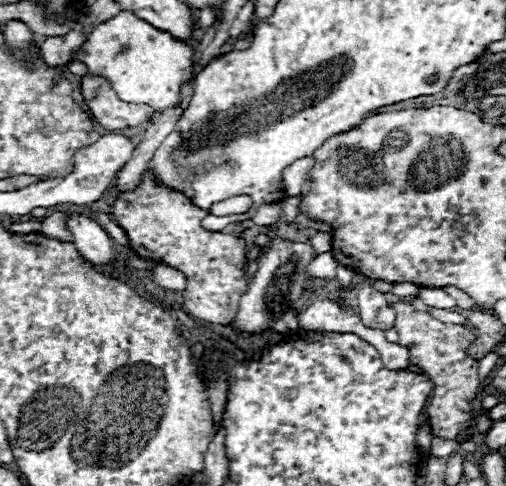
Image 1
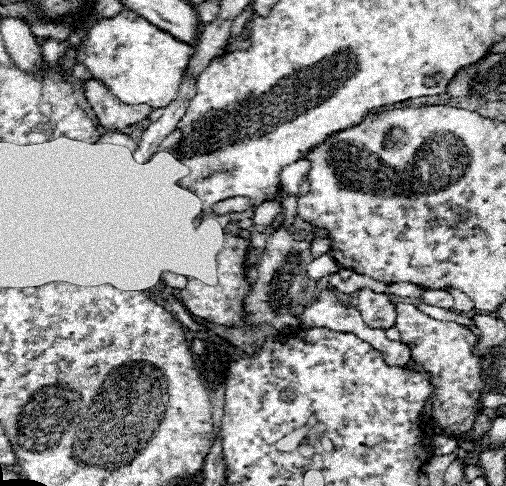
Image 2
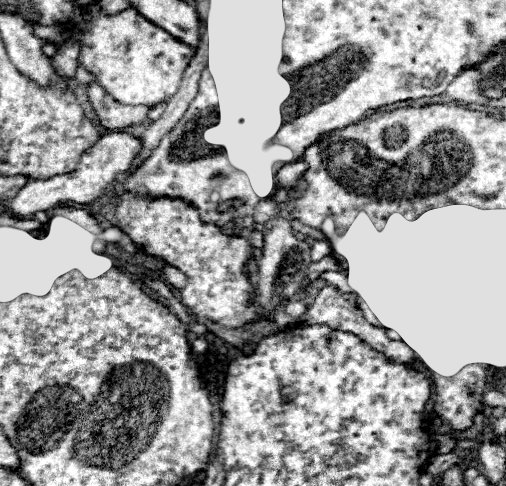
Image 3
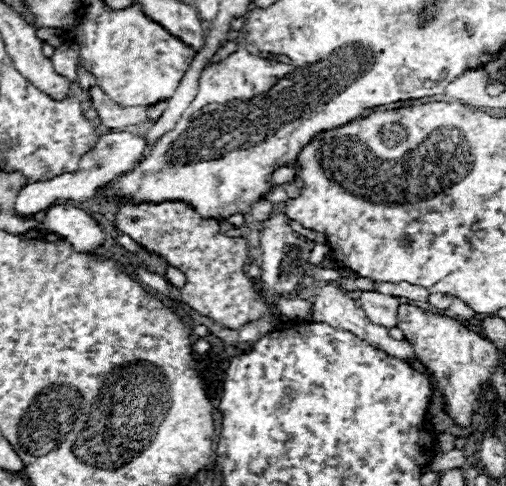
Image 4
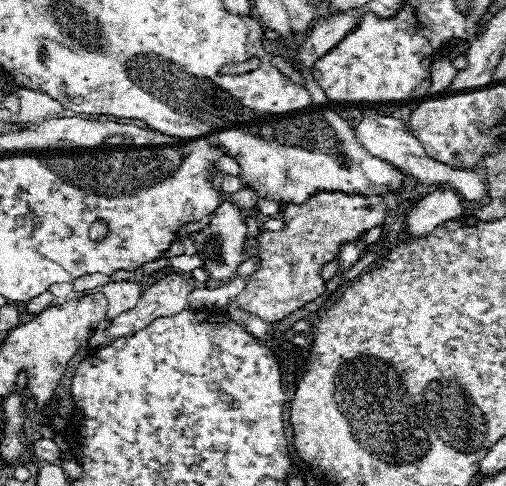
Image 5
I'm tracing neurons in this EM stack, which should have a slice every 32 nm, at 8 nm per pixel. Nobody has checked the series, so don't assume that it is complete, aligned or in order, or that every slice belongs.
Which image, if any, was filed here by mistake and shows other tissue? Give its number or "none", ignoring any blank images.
none

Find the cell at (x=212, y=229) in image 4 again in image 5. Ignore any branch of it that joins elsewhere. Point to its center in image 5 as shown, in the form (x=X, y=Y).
(x=289, y=276)

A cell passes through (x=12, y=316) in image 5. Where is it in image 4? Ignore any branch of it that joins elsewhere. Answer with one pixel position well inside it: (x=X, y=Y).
(x=494, y=329)

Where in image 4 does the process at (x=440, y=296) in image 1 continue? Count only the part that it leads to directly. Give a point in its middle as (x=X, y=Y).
(x=443, y=302)

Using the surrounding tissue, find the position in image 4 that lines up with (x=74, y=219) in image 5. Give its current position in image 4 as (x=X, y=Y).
(x=429, y=231)

